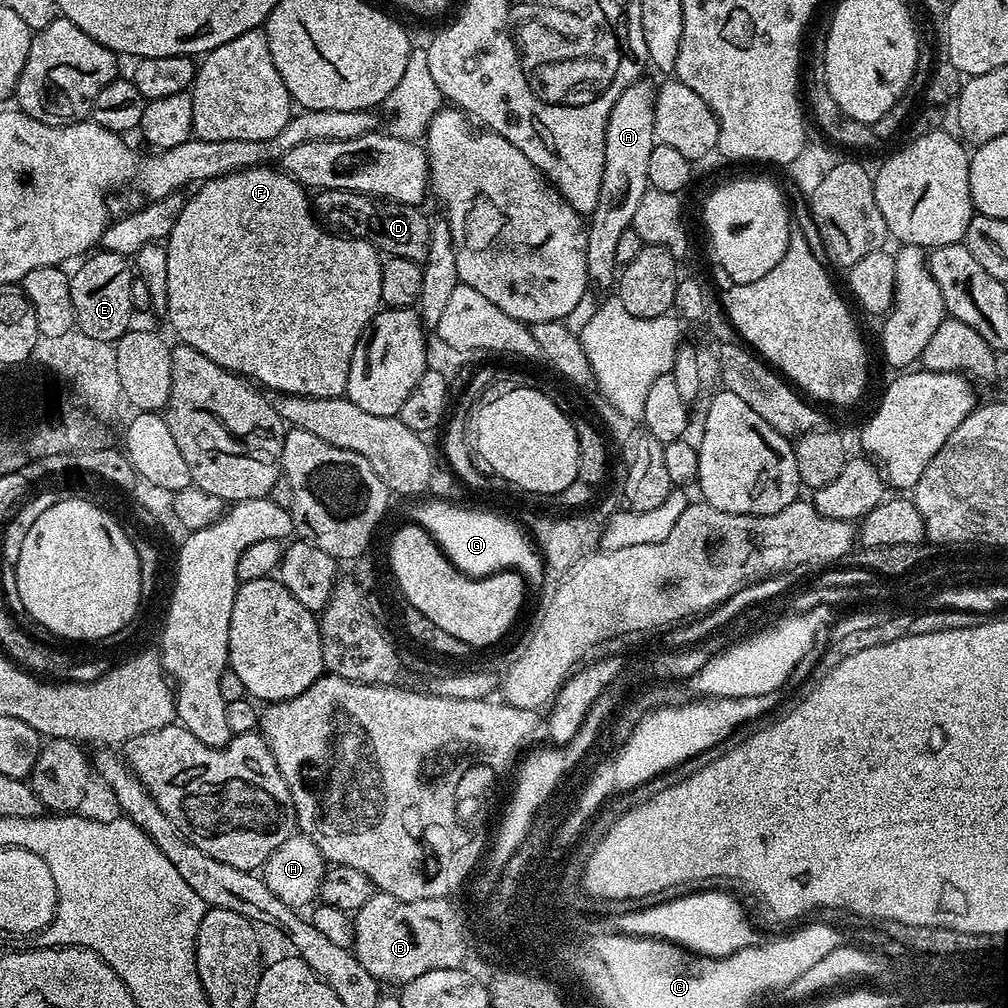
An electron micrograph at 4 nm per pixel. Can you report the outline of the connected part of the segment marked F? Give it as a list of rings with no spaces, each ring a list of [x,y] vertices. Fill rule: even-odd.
[[[276,166],[239,168],[236,172],[226,173],[225,176],[215,176],[212,180],[203,181],[193,192],[196,193],[185,199],[182,210],[170,234],[166,237],[168,250],[166,319],[172,323],[173,330],[180,335],[179,339],[193,347],[194,350],[200,351],[206,358],[212,359],[226,371],[255,382],[269,393],[316,396],[318,399],[331,396],[343,397],[348,391],[348,375],[350,374],[350,362],[354,358],[354,350],[365,339],[372,319],[382,308],[380,302],[382,294],[381,253],[376,251],[373,244],[367,244],[365,240],[353,240],[343,234],[333,234],[323,227],[314,215],[314,208],[304,185],[287,176]]]

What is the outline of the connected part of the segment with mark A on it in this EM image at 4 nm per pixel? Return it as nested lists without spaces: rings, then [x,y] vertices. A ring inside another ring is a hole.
[[[641,78],[626,86],[622,94],[618,94],[618,102],[610,110],[610,118],[606,122],[606,150],[604,151],[604,169],[602,170],[602,190],[598,190],[598,206],[587,217],[586,231],[586,270],[588,279],[593,285],[608,288],[617,283],[618,265],[615,260],[615,251],[621,235],[627,228],[632,227],[634,214],[642,202],[642,194],[649,188],[648,175],[650,174],[650,150],[658,143],[654,130],[654,106],[656,105],[657,85],[651,84],[647,78]]]

